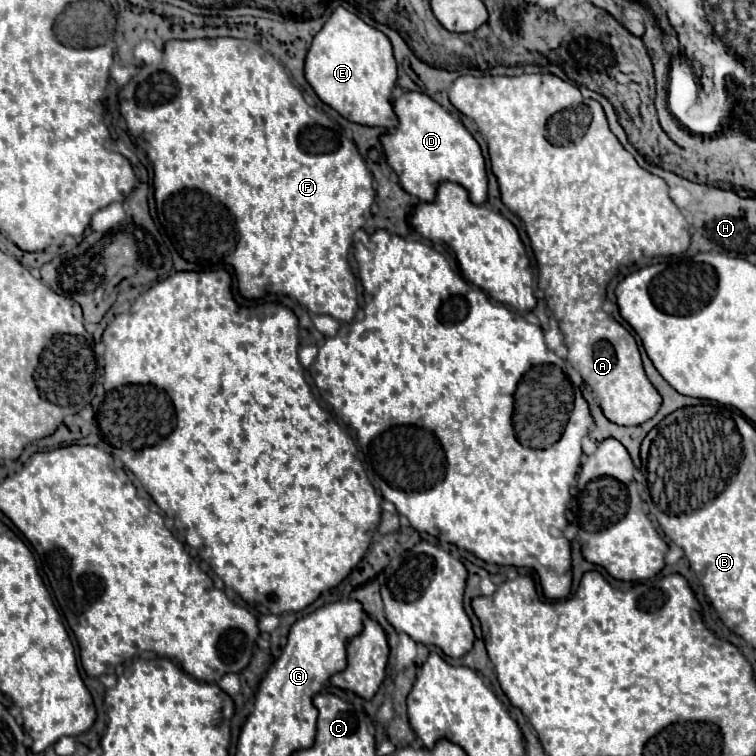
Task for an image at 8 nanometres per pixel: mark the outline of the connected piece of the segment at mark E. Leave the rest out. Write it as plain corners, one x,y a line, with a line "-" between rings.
336,7
330,19
312,39
312,45
306,53
304,77
320,101
330,105
344,119
358,125
376,125
384,129
398,125
390,105
392,89
398,77
392,45
384,33
366,25
360,17
344,7

